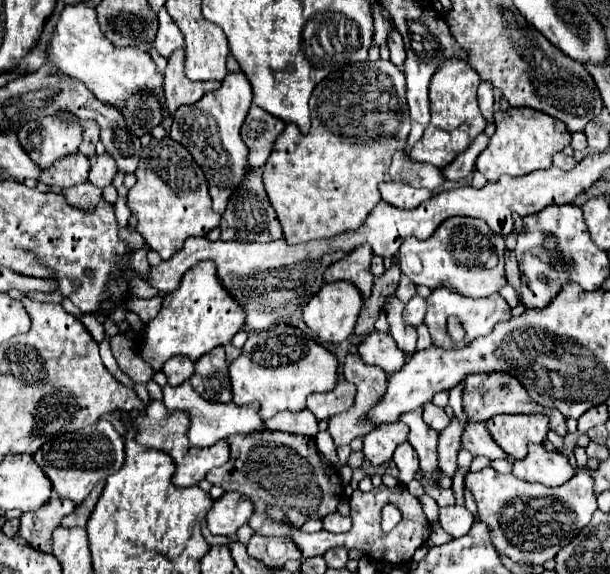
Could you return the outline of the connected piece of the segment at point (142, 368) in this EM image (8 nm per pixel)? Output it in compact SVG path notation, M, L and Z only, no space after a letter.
M118 334L112 338L110 342L112 346L112 354L120 366L120 370L124 374L128 374L134 382L140 382L140 384L146 384L152 376L154 376L154 370L148 362L144 362L138 354L136 354L136 348L134 348L134 342L130 338L126 338L124 334Z

